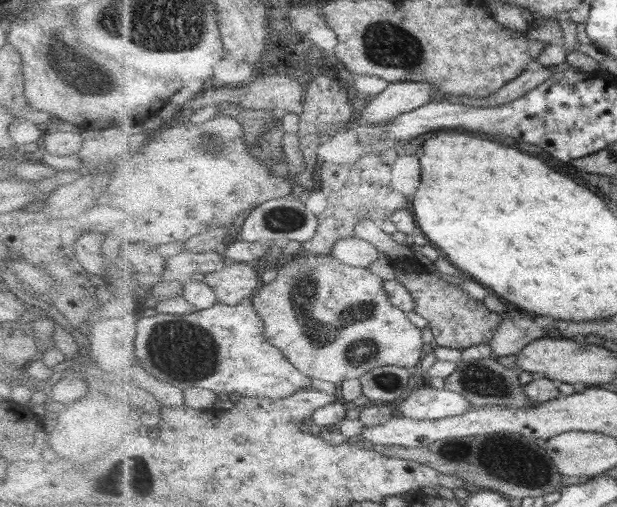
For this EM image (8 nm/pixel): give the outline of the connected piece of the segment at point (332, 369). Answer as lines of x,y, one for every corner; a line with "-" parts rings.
299,252
290,263
286,263
277,270
277,276
272,282
261,284
261,287
251,298
252,302
255,303
256,310
260,312
261,320
265,321
265,340
269,340
269,343
272,343
277,349
280,349
281,353
288,356
288,360
299,369
301,373
304,373
313,380
321,380
333,384
342,383
351,379
360,379
360,377
363,377
366,373
383,366
399,366
417,373
420,365
419,361
424,357
423,339
421,339
421,337
423,337
423,335
421,335
422,329
415,327
415,325
407,319
407,315
405,315
406,311
401,311
401,308
395,307
392,304
388,292
385,291
384,281
379,275
371,273
371,271
366,268
350,267
348,264
341,263
341,261
337,260
337,257
333,255

